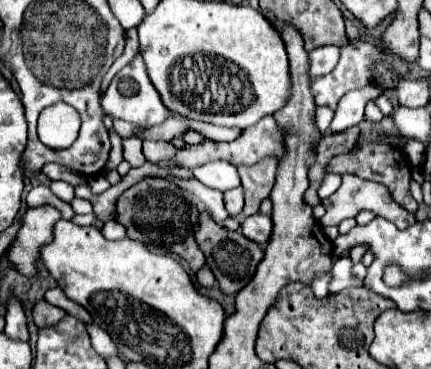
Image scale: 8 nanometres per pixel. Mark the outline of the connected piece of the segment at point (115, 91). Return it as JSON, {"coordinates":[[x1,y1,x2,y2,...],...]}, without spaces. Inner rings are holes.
{"coordinates":[[136,56,128,66,124,66,110,82,110,86,106,88,106,92,100,98,100,106,104,110,104,114,112,116,114,120,126,120,138,126,156,126,160,122,166,122,168,118,176,118,176,114,172,114,172,110,168,110,162,102,160,102,160,94,156,94,156,88,152,86,148,74,146,74,146,66,142,56]]}

